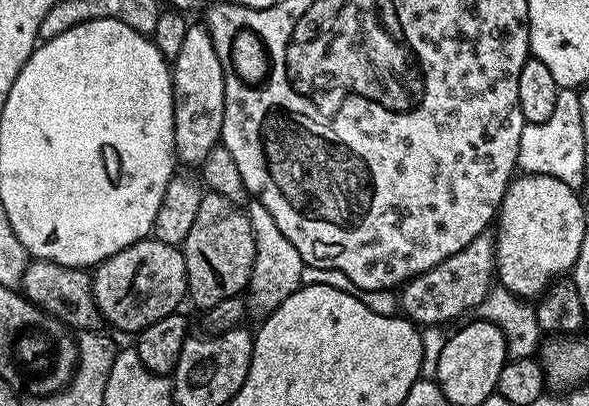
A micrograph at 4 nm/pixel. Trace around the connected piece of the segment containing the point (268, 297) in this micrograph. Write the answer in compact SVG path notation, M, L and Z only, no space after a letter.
M251 202L246 205L245 211L251 218L253 226L253 238L255 239L255 257L253 258L253 270L251 271L251 283L249 285L249 304L256 308L260 314L272 312L289 294L293 294L303 284L304 263L301 254L297 254L297 246L281 234L277 227L277 221L273 214L265 210L258 202Z

